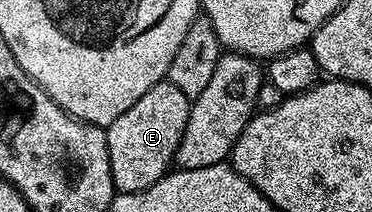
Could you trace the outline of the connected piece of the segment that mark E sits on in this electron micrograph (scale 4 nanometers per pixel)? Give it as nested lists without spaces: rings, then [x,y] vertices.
[[[164,79],[144,91],[120,119],[105,126],[108,163],[112,163],[112,183],[118,193],[144,191],[171,172],[184,127],[188,127],[190,102],[191,98],[186,97],[180,87]]]

